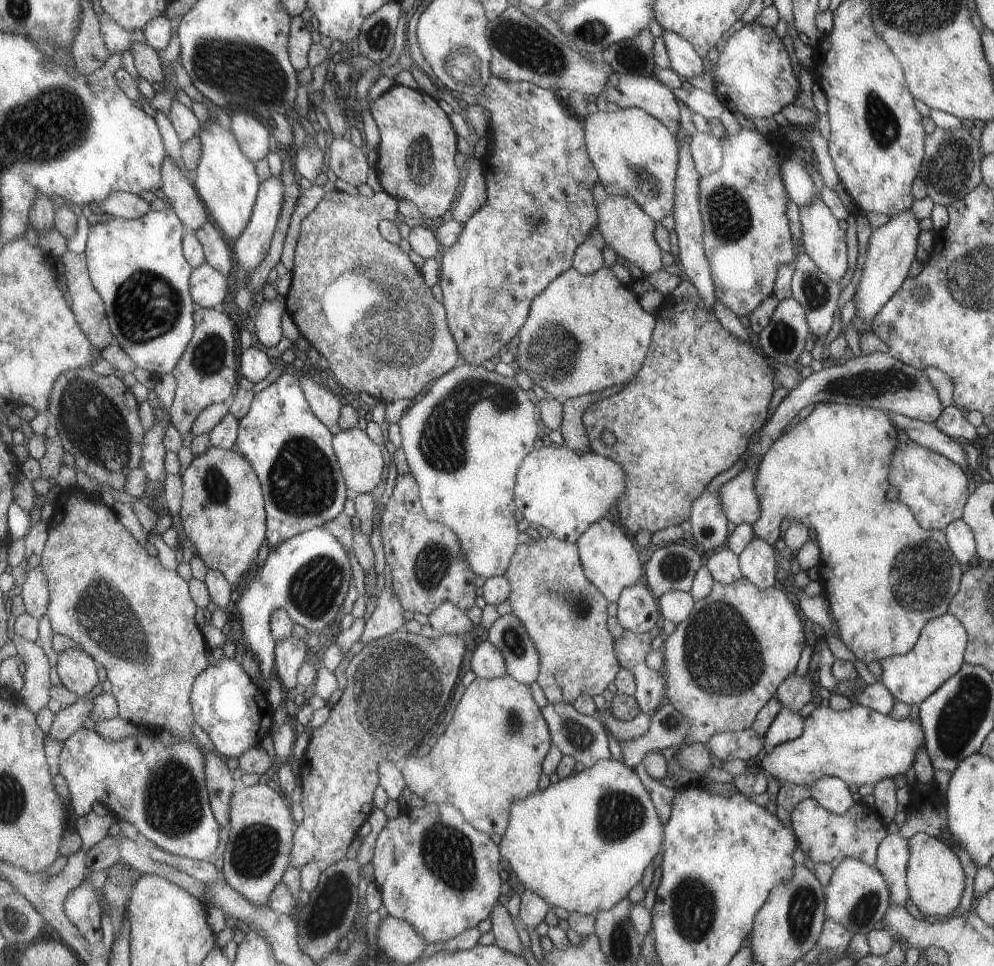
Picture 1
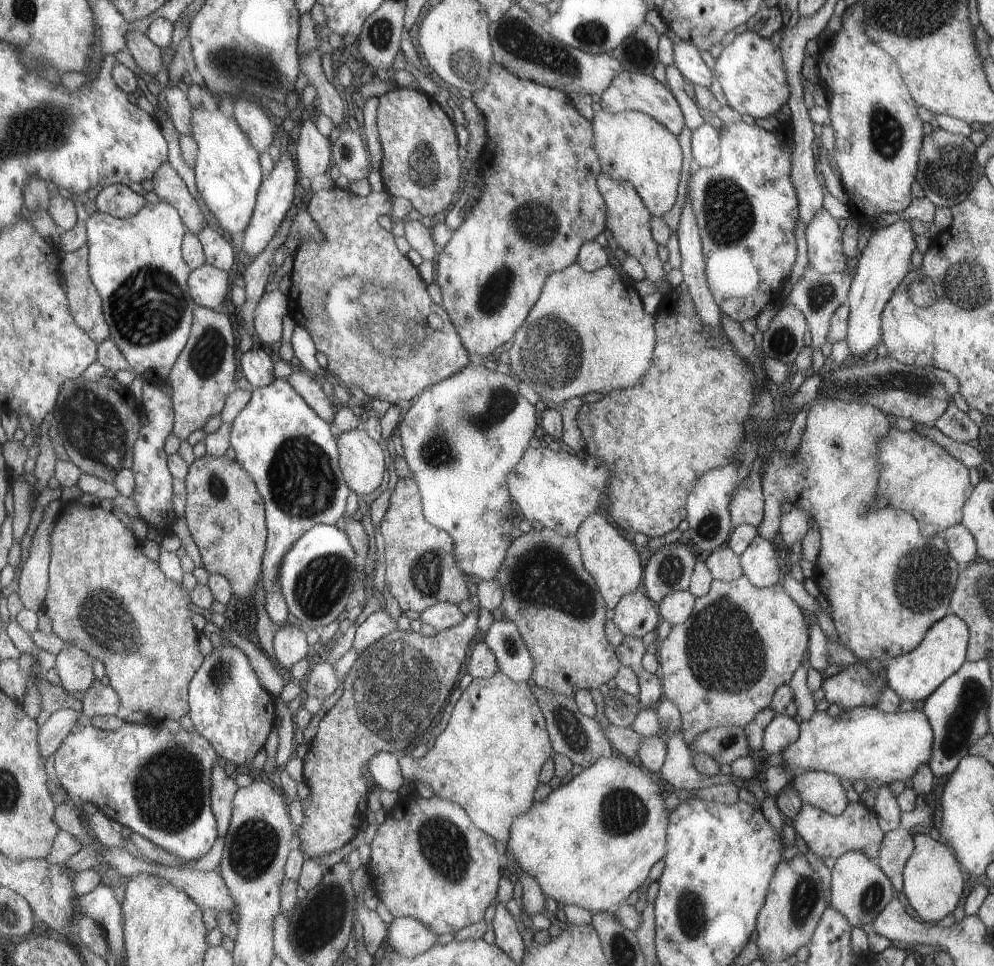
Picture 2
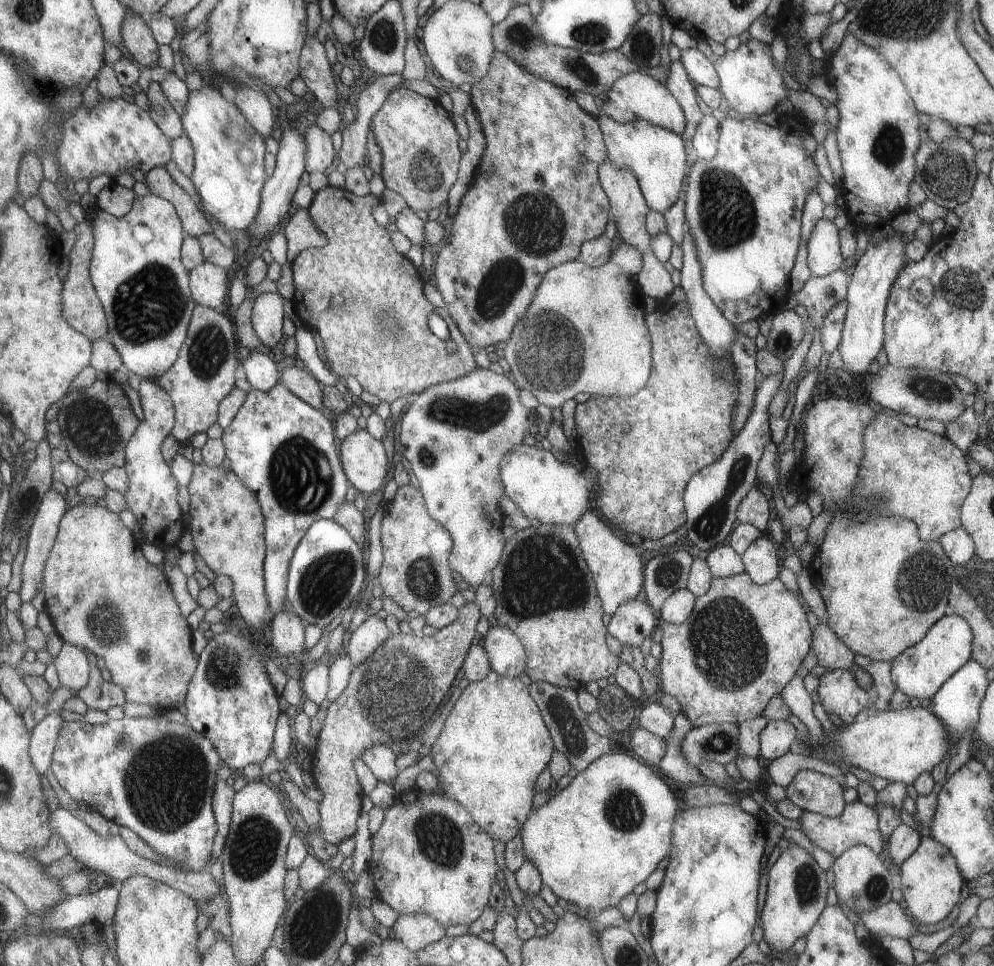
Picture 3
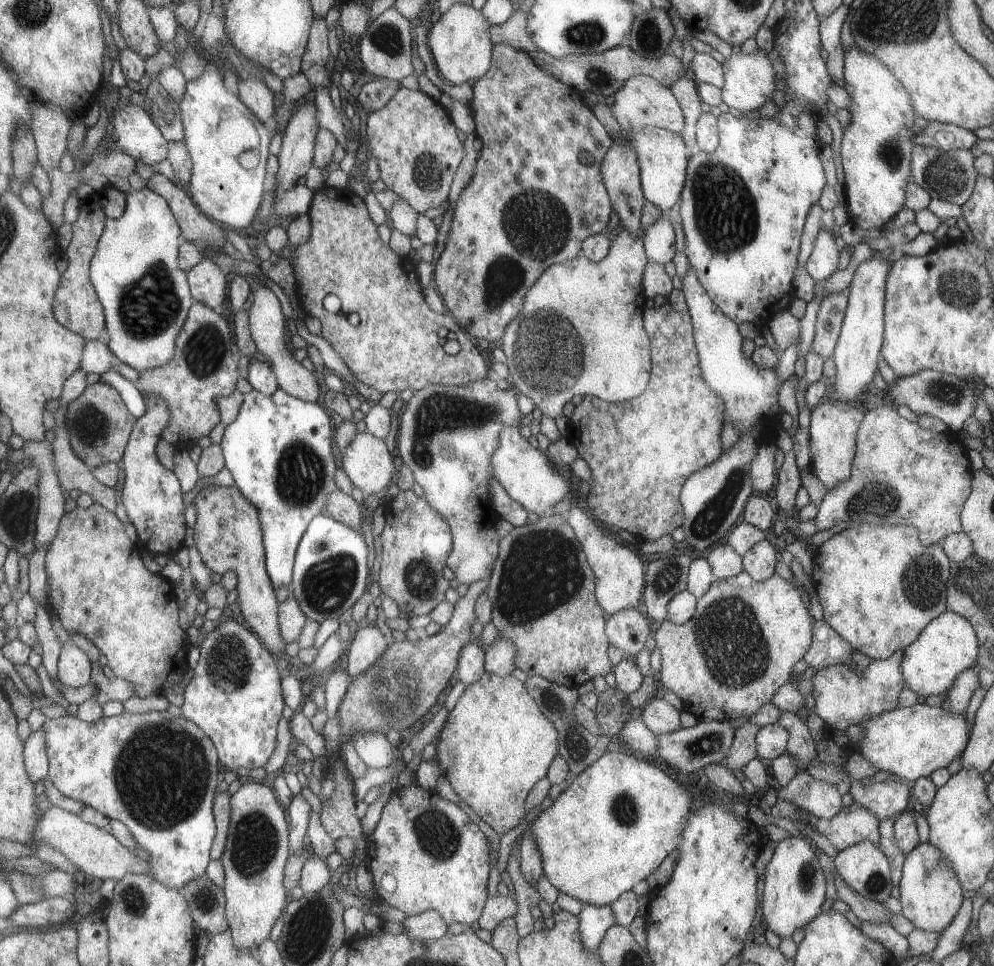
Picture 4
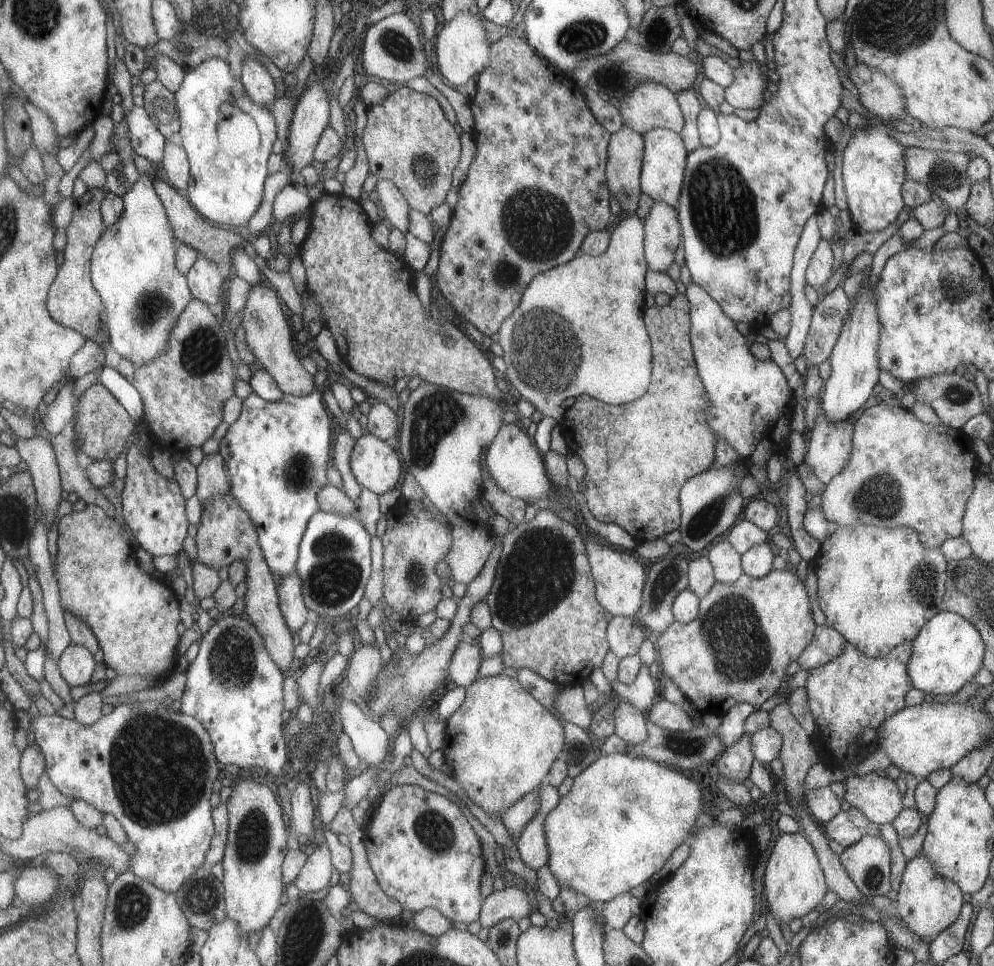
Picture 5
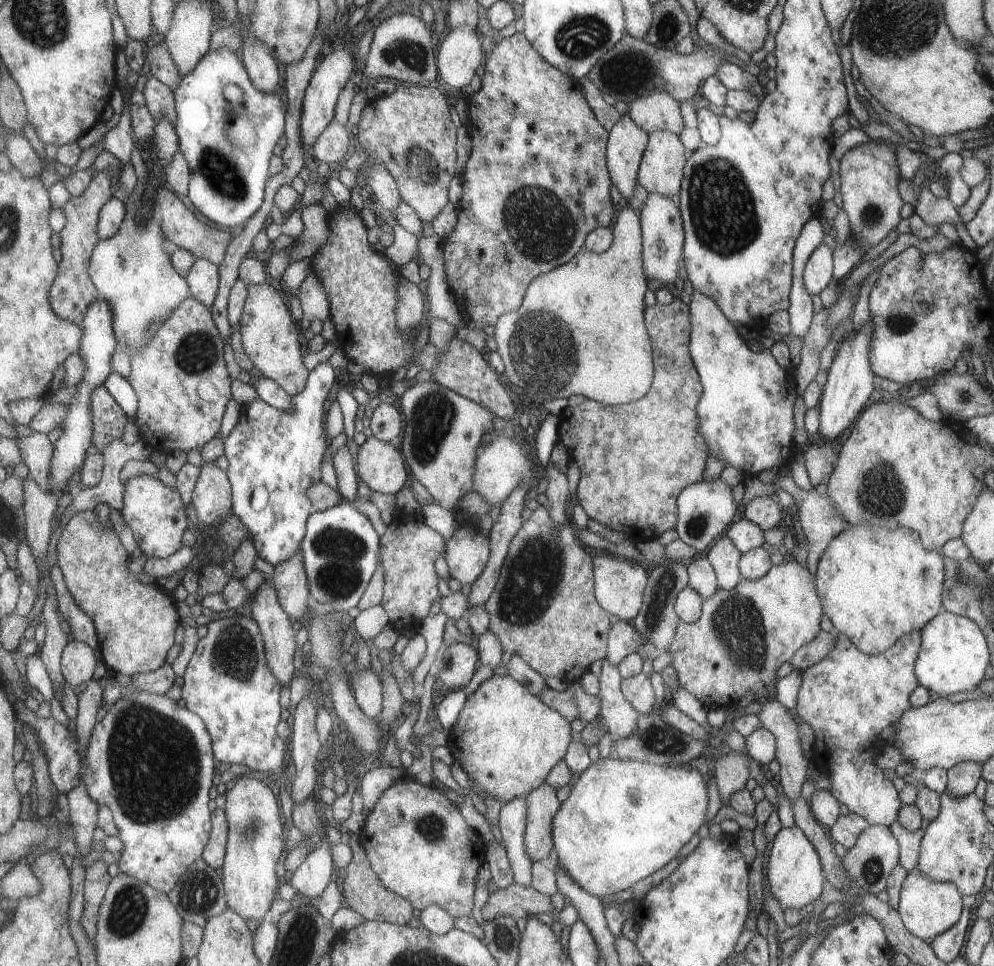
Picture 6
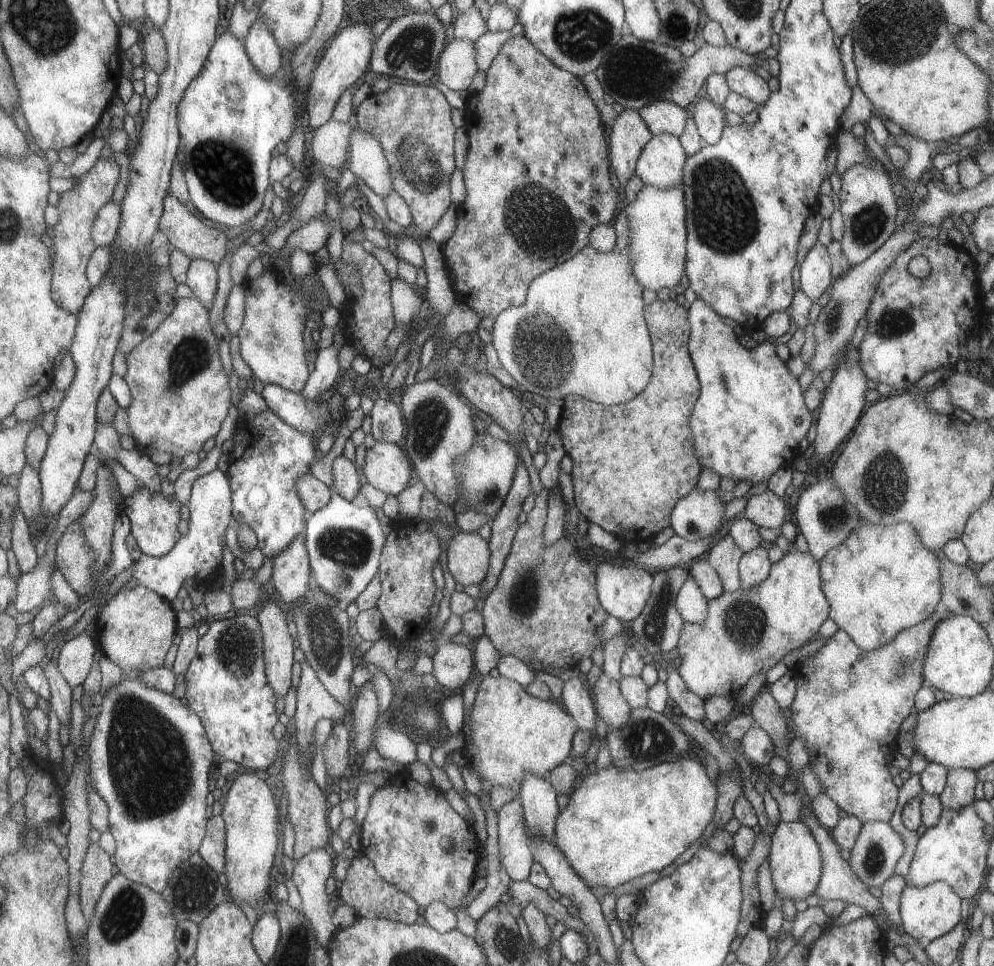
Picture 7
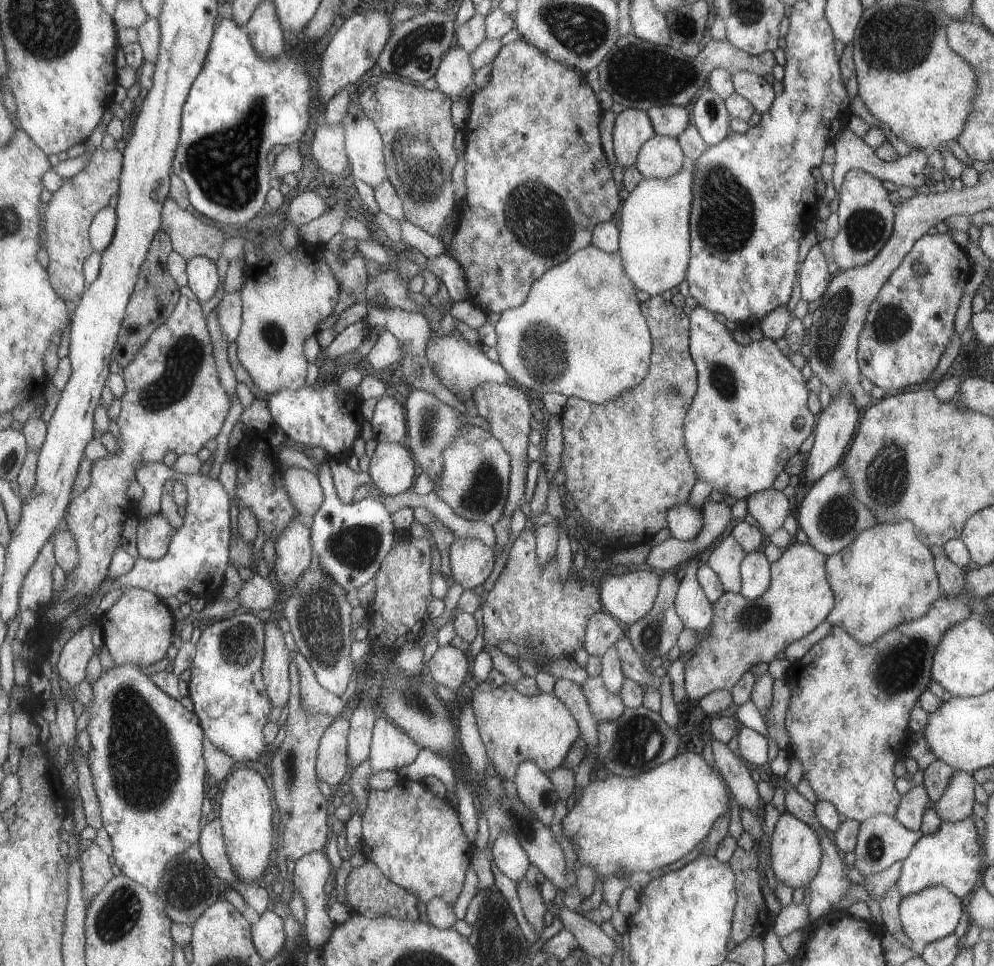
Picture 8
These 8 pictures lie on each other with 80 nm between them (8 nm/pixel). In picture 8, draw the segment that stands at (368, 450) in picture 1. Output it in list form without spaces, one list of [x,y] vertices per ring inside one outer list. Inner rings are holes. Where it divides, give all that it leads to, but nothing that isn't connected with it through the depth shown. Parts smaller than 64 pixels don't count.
[[[378,442],[372,454],[368,471],[372,476],[371,483],[379,487],[385,495],[401,494],[413,488],[420,469],[406,443]]]

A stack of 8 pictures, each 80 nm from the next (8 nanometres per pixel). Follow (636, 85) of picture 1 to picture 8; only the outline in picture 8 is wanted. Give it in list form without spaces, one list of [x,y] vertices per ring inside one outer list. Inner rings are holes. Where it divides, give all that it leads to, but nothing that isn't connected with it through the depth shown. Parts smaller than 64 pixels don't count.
[[[663,105],[645,111],[651,120],[652,128],[657,135],[679,136],[688,124],[687,111],[681,106]]]

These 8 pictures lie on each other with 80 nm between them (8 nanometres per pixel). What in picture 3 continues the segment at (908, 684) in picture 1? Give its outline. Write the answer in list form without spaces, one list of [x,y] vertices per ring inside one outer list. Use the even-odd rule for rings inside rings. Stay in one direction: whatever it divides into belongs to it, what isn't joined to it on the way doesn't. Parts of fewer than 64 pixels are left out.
[[[946,614],[938,622],[933,622],[931,629],[921,638],[917,645],[903,650],[893,658],[892,678],[905,696],[910,698],[929,699],[941,684],[954,674],[965,662],[972,658],[972,628],[963,618]]]

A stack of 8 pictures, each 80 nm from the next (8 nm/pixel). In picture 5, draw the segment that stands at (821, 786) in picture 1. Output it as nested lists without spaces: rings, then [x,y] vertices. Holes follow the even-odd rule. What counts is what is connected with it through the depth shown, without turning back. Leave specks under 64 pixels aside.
[[[819,787],[807,789],[803,792],[805,808],[818,821],[819,826],[831,820],[840,810],[841,801],[829,789],[829,787]]]

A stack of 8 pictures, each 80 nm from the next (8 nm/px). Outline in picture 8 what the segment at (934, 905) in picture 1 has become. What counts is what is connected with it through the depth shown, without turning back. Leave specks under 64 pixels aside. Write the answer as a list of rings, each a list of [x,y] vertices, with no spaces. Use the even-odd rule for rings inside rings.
[[[931,885],[920,890],[919,893],[908,894],[900,899],[898,913],[903,932],[912,942],[925,942],[925,944],[953,933],[961,914],[961,900],[953,896],[948,887]]]

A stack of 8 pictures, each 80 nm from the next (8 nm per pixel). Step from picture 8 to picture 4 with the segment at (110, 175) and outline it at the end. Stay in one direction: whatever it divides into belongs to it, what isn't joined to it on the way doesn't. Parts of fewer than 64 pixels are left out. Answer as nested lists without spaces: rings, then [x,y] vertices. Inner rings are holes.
[[[94,192],[87,200],[81,200],[78,219],[72,224],[73,239],[67,251],[68,267],[61,274],[60,289],[53,300],[53,312],[60,324],[68,330],[83,336],[87,341],[97,339],[106,333],[106,315],[104,304],[99,299],[96,287],[91,279],[92,259],[96,254],[101,236],[104,234],[105,215],[101,206],[101,192]]]

